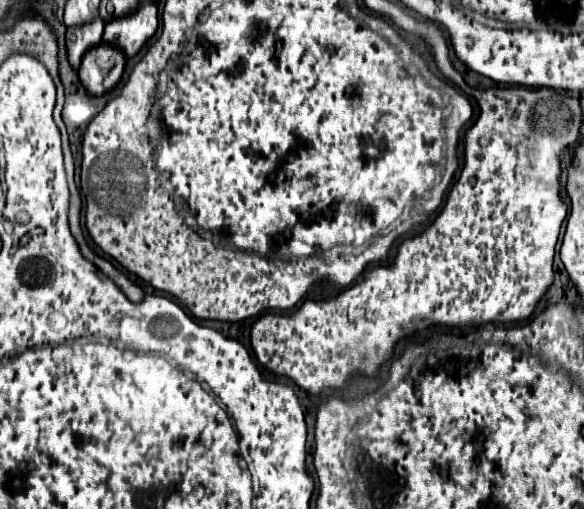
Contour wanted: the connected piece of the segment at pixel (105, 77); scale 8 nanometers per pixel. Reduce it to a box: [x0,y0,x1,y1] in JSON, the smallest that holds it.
[79,50,125,96]

